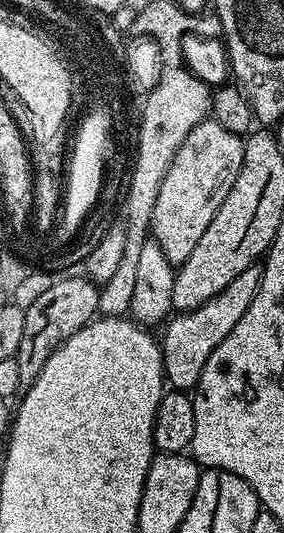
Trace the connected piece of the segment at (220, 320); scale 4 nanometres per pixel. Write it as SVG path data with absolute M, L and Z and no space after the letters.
M262 266L245 269L243 273L237 273L237 277L233 277L233 281L229 281L229 285L225 285L225 289L221 289L209 301L192 311L176 314L176 319L172 318L166 324L167 332L161 335L163 373L172 388L191 389L198 384L201 369L205 369L205 361L209 361L209 353L213 353L213 349L217 349L217 345L229 337L233 325L245 317L245 309L249 309L262 276Z

